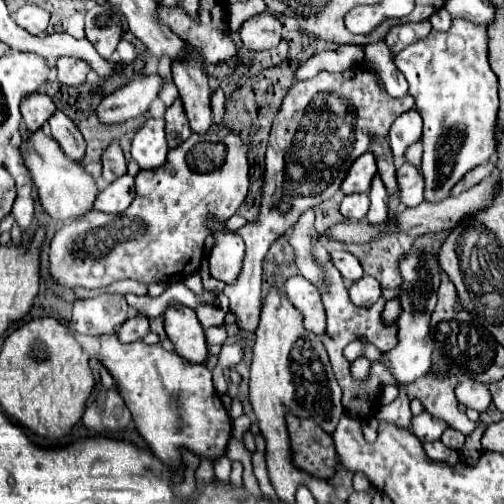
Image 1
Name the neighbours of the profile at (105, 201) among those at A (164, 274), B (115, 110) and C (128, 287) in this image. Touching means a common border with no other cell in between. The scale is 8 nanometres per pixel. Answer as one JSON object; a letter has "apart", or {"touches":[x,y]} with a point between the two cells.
{"A":{"touches":[126,207]},"B":"apart","C":"apart"}

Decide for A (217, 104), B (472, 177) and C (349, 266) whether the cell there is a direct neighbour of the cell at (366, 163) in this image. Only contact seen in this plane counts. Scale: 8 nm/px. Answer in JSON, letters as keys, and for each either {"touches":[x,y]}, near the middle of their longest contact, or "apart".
{"A":"apart","B":"apart","C":"apart"}

